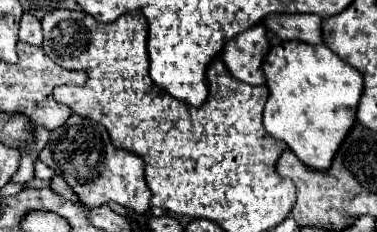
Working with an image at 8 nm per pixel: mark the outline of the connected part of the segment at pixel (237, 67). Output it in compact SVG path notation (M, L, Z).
M257 23L249 31L229 39L221 51L221 59L235 79L249 85L263 85L265 77L261 63L267 55L267 49L269 41L265 37L265 27Z

